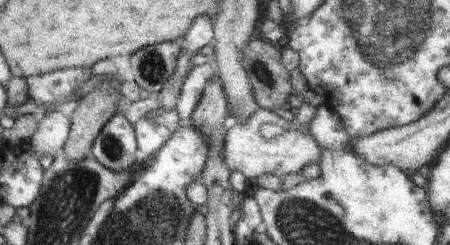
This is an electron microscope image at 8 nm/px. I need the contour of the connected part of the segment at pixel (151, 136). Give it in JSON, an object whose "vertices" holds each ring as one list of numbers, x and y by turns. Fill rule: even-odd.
{"vertices":[[153,113,145,116,133,127,138,146,139,165,141,162,147,163,151,160,157,150,162,148,173,134,167,126,158,124,155,117,156,114]]}

